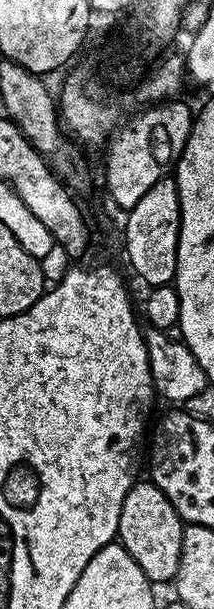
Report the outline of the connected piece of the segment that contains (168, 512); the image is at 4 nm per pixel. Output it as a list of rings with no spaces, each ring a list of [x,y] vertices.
[[[149,479],[135,480],[128,495],[124,495],[124,507],[120,507],[117,540],[126,548],[128,555],[132,555],[132,559],[136,559],[140,571],[144,571],[144,575],[151,583],[158,583],[158,581],[170,583],[178,576],[183,528],[184,522],[181,515],[172,507],[172,503],[168,503],[164,491],[160,491],[160,487],[156,487]]]

